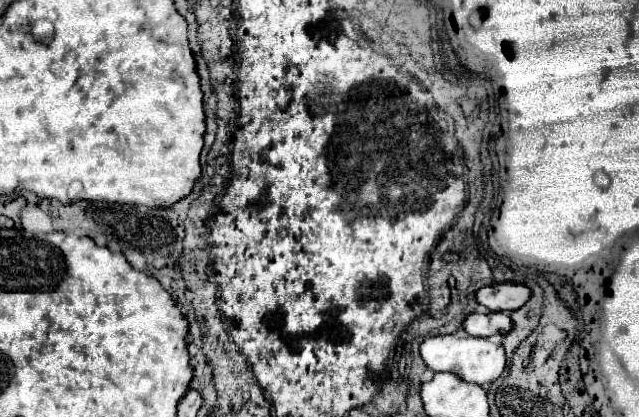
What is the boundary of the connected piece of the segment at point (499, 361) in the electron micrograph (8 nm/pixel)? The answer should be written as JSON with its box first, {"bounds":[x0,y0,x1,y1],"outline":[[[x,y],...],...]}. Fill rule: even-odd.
{"bounds":[420,335,506,385],"outline":[[[458,335],[428,337],[420,343],[420,357],[424,365],[436,373],[438,371],[454,373],[462,381],[478,383],[478,385],[488,385],[496,381],[506,367],[506,353],[502,345],[492,339],[482,339],[482,337],[458,337]]]}

